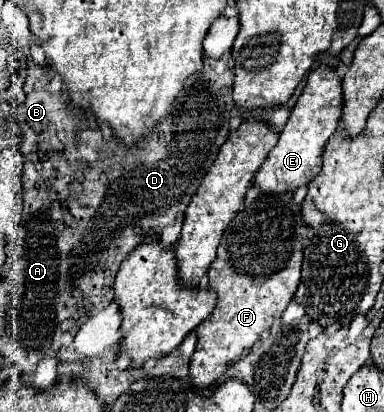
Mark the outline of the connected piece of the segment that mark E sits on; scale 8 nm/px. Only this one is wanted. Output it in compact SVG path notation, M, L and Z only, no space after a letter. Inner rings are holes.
M320 65L318 69L310 71L306 87L302 89L296 105L292 107L290 119L282 129L276 147L268 153L266 161L262 163L254 177L254 187L258 187L260 193L284 195L296 191L302 185L308 185L320 171L322 147L336 131L340 115L342 115L340 77L336 75L334 69Z

